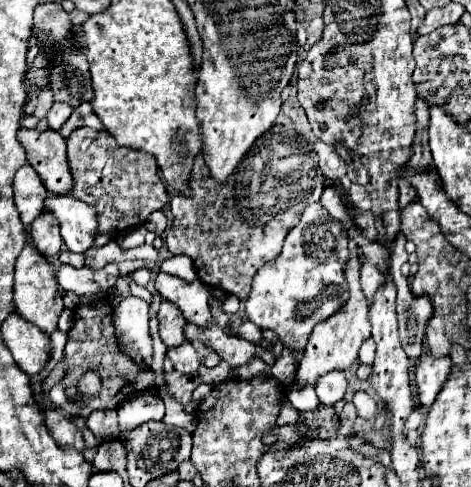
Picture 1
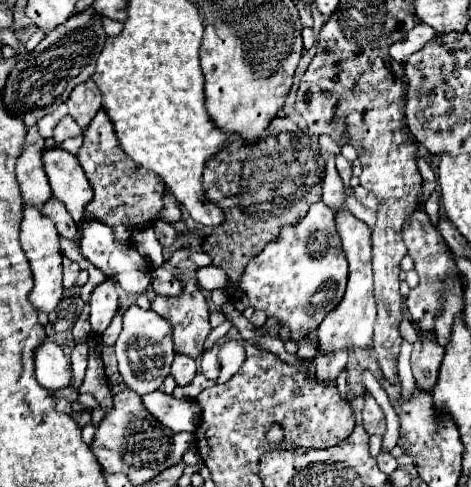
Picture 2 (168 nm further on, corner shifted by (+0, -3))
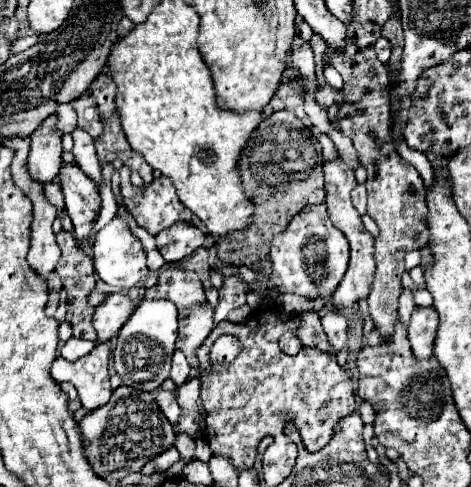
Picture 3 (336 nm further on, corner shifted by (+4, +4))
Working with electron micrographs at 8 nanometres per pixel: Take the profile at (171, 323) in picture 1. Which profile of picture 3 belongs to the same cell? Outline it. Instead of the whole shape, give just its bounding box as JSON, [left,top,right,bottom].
[146,268,214,368]

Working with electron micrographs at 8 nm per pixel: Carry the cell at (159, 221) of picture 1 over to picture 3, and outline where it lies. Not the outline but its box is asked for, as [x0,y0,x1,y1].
[156,224,204,264]

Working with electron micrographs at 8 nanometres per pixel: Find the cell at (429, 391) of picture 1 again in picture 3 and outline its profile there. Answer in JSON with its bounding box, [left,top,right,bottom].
[408,306,438,360]

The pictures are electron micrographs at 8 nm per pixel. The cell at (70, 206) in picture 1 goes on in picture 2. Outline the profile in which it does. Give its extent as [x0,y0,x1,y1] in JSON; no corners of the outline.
[78,219,152,293]

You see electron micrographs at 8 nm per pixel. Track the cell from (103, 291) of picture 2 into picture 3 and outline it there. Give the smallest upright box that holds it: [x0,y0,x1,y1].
[94,294,138,344]

